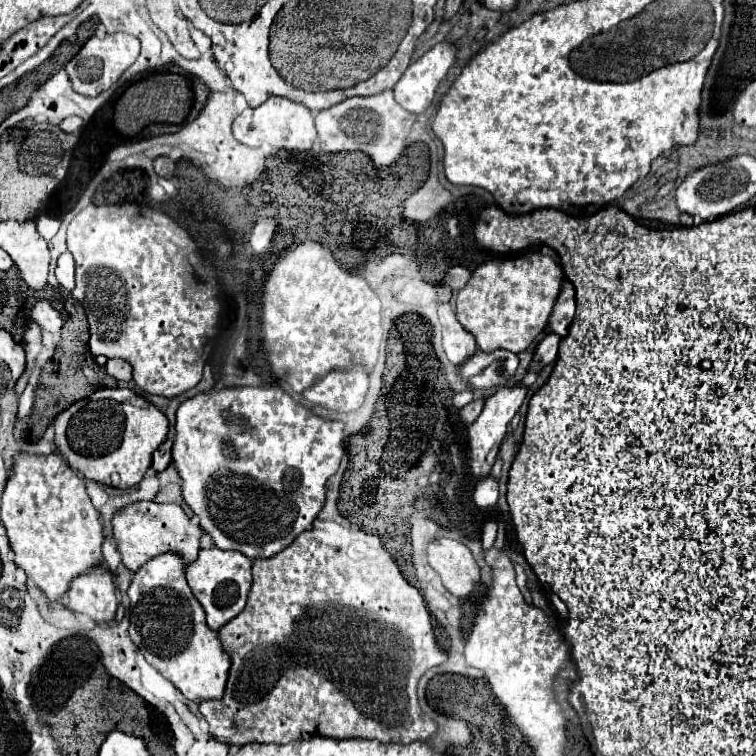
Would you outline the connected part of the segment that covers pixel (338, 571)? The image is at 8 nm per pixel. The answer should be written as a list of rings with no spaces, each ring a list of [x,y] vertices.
[[[315,519],[313,527],[297,535],[295,541],[279,555],[275,555],[273,559],[269,557],[253,561],[253,587],[249,591],[247,607],[233,621],[219,629],[219,639],[223,651],[231,657],[225,695],[223,699],[199,701],[199,713],[209,723],[209,733],[221,743],[231,743],[239,747],[245,743],[289,743],[301,739],[303,733],[309,733],[331,739],[377,739],[381,743],[409,744],[413,741],[429,741],[437,733],[437,723],[427,717],[419,707],[417,681],[427,669],[441,665],[447,659],[447,653],[435,643],[431,615],[423,595],[417,587],[407,583],[393,557],[381,547],[377,535],[367,535],[361,529],[345,529],[333,521]]]

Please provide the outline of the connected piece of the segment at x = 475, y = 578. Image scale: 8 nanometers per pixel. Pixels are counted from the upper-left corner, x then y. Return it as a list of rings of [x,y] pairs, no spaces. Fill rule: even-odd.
[[[435,539],[427,549],[429,565],[439,573],[445,589],[455,597],[467,597],[479,583],[479,567],[461,541]]]

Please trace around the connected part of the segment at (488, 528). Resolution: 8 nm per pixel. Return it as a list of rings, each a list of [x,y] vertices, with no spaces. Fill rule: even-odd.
[[[487,521],[487,523],[485,523],[485,529],[483,529],[483,535],[481,538],[484,552],[493,547],[495,535],[497,535],[497,525],[495,525],[493,521]]]

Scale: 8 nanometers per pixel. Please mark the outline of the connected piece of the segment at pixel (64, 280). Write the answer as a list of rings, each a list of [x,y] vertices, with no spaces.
[[[65,251],[59,259],[57,259],[57,269],[55,269],[57,281],[61,287],[65,287],[67,291],[71,291],[75,287],[75,261],[73,255],[69,251]]]

